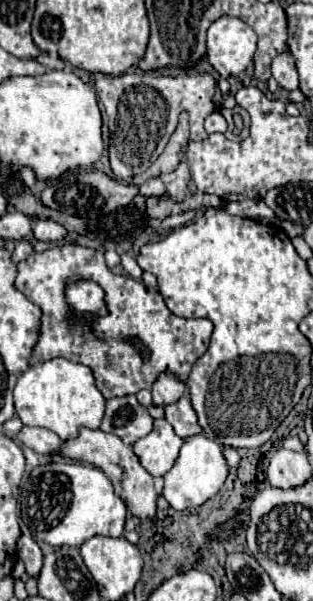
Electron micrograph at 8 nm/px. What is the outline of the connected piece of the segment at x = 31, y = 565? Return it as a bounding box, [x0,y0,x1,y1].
[18,538,42,576]

